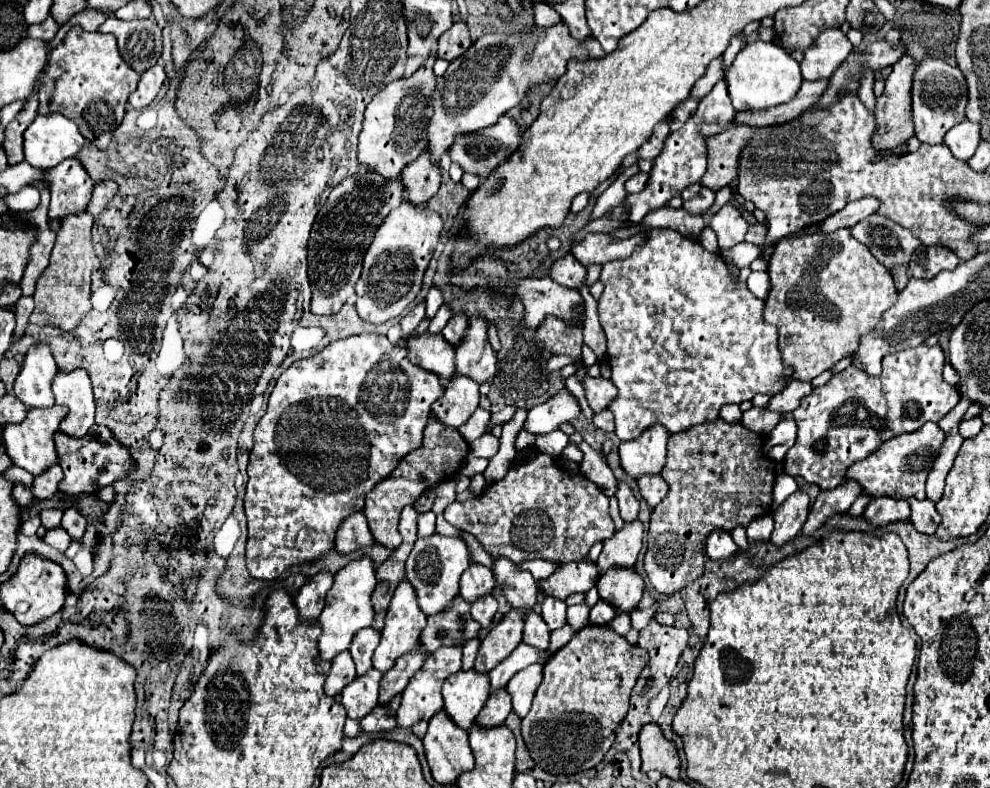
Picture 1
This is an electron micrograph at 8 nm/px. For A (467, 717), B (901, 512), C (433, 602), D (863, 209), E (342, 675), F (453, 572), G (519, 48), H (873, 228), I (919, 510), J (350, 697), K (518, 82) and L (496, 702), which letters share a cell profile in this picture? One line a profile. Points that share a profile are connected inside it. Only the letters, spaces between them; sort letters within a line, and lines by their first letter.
A
B
C F
D
E
G K
H
I
J
L

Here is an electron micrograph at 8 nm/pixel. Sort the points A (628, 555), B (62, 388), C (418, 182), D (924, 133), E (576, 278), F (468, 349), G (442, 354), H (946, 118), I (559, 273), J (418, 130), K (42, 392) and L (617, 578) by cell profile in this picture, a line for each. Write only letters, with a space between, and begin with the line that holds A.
A
B
C
D H
E I
F
G
J
K
L

